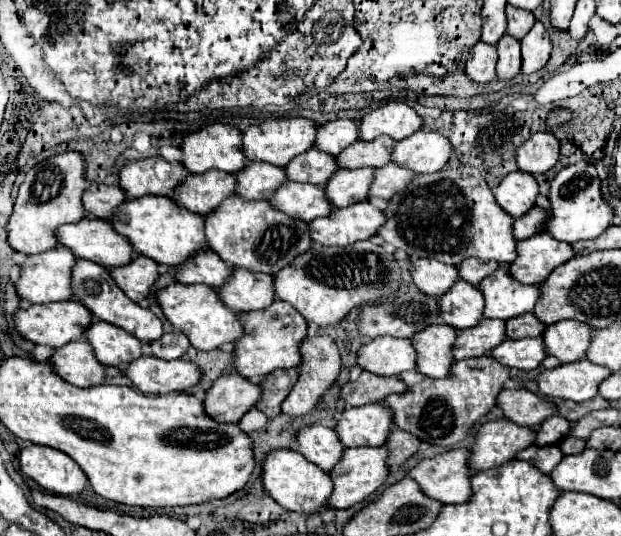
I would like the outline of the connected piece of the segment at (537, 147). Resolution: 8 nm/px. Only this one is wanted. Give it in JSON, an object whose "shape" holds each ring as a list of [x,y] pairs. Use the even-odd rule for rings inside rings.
{"shape":[[[534,133],[516,151],[518,169],[530,175],[546,173],[558,161],[560,141],[552,133]]]}

